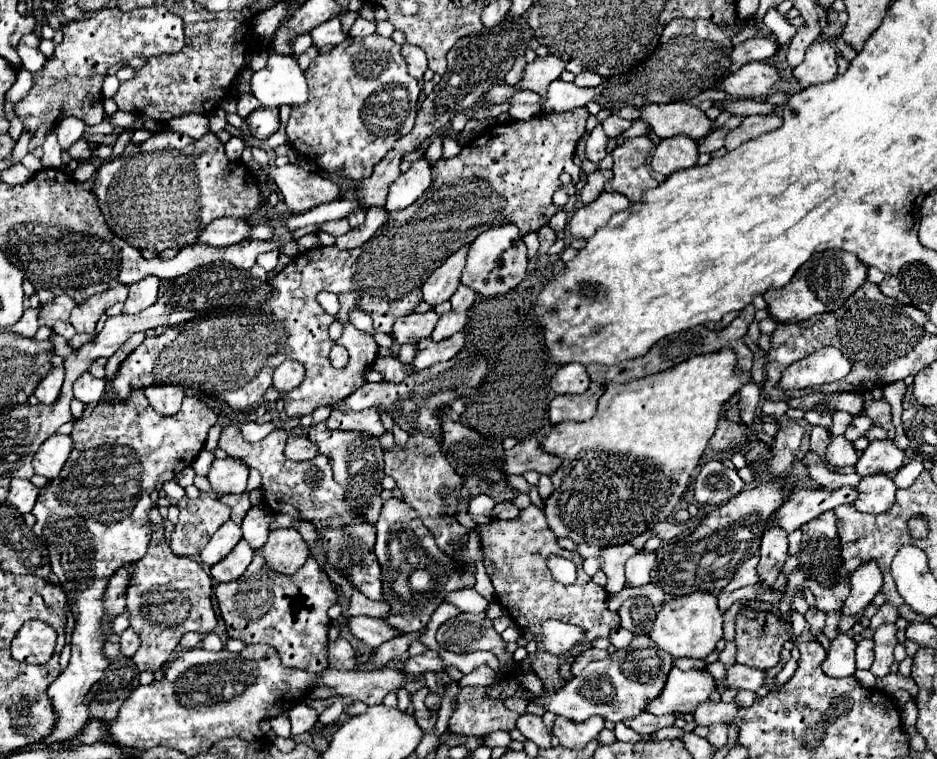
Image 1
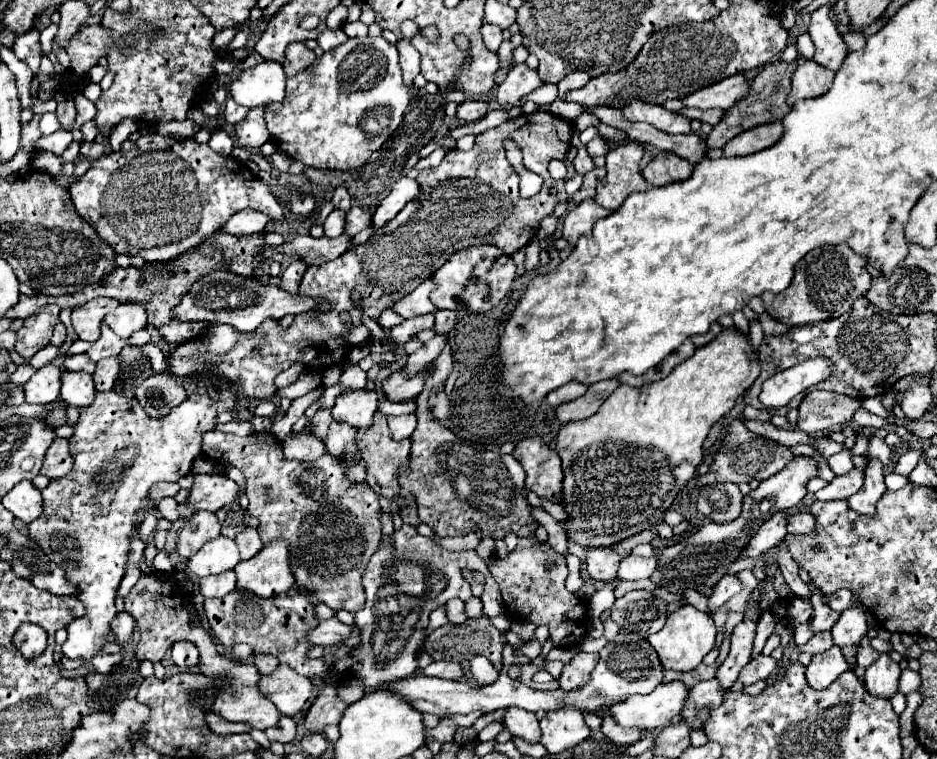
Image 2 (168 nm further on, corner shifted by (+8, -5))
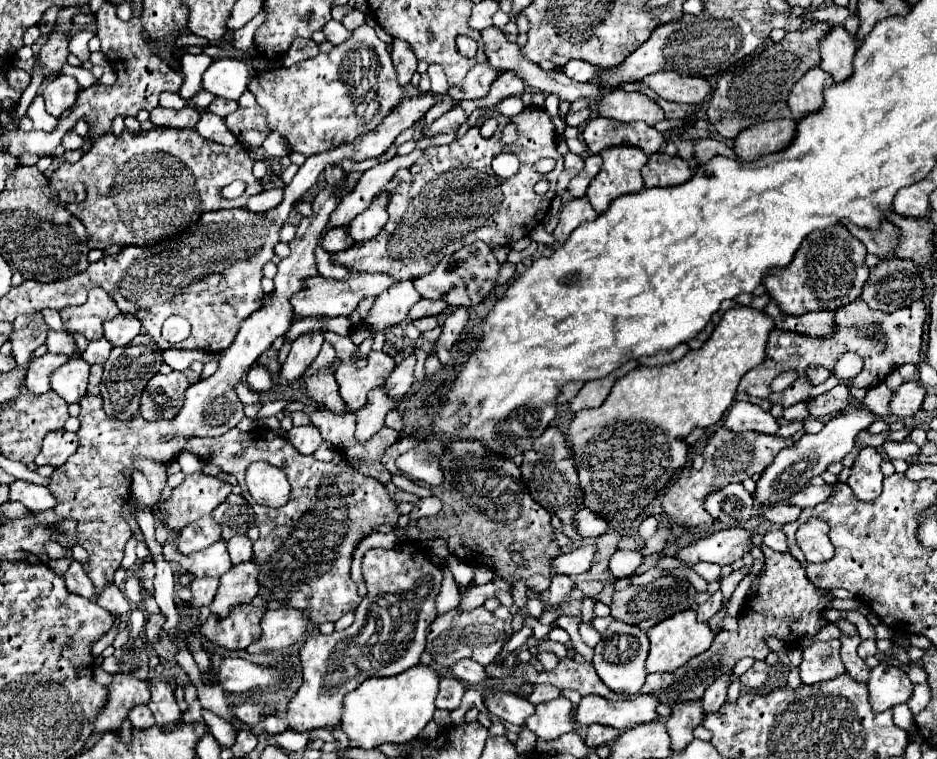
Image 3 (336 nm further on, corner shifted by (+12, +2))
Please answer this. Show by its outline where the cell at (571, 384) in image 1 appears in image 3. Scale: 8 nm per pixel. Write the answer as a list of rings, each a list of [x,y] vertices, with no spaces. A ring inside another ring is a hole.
[[[569,382],[567,386],[563,386],[557,402],[559,402],[559,404],[567,404],[571,398],[575,398],[575,396],[579,394],[579,390],[583,388],[583,384],[585,384],[585,382]]]

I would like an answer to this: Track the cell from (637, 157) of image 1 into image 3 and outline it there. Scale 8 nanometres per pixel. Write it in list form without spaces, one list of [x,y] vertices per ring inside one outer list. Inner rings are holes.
[[[631,146],[607,148],[603,150],[601,158],[603,168],[587,188],[587,198],[599,214],[609,208],[611,200],[645,188],[641,168],[647,164],[647,156]]]

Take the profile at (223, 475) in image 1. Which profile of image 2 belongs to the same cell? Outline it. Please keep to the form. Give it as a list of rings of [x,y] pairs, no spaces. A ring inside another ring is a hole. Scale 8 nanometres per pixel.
[[[205,473],[205,475],[195,475],[195,483],[189,495],[189,505],[193,511],[217,511],[223,505],[231,503],[237,499],[237,483],[231,481],[227,475],[219,473]]]

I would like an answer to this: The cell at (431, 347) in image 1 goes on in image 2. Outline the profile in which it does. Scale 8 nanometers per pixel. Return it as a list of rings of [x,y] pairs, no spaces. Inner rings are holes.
[[[429,363],[427,367],[423,367],[419,373],[411,375],[411,377],[405,373],[405,367],[399,371],[393,371],[387,379],[383,379],[383,391],[385,391],[387,399],[399,403],[399,401],[409,401],[411,397],[419,395],[425,385],[427,375],[433,373],[433,367],[435,367],[435,363]]]

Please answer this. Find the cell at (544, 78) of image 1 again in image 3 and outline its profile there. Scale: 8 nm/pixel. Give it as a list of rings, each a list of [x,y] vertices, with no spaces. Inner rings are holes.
[[[511,70],[503,72],[493,84],[491,84],[491,90],[487,96],[479,98],[479,100],[462,100],[459,102],[460,106],[465,111],[467,117],[476,108],[491,108],[491,106],[497,106],[501,100],[509,98],[509,96],[521,96],[525,92],[525,82]]]

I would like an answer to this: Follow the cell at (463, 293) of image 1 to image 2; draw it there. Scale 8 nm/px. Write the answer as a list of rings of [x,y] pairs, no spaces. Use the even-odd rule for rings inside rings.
[[[447,309],[435,311],[435,329],[437,329],[437,333],[449,333],[455,325],[455,317],[457,317],[455,311],[447,311]]]

